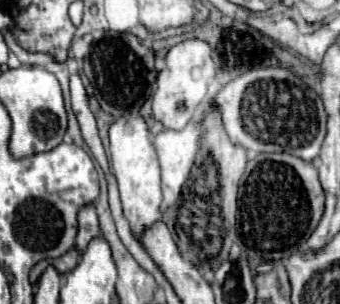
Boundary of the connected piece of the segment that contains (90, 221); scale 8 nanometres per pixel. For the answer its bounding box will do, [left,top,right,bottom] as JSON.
[75,205,99,253]

